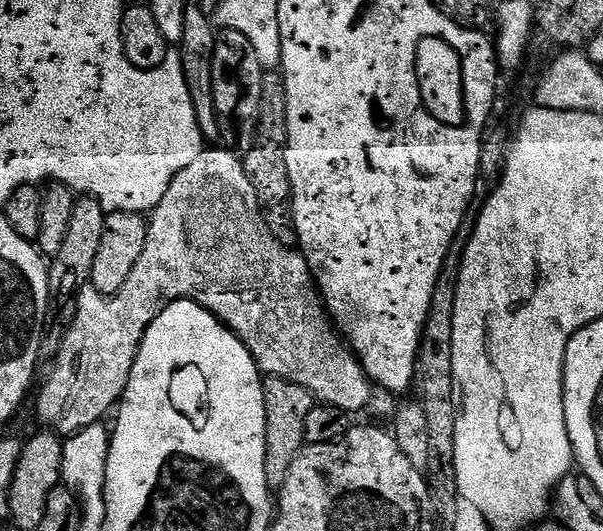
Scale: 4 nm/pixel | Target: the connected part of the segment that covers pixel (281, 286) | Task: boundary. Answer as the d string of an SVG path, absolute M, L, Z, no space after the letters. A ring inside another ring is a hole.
M213 146L205 148L192 165L187 166L185 170L181 170L181 174L177 174L177 178L173 178L169 190L165 190L165 198L161 198L158 208L150 213L145 250L141 250L141 258L137 262L137 266L133 266L133 274L129 274L125 286L121 286L121 290L117 290L117 294L112 296L101 294L90 283L87 283L79 291L77 314L73 318L73 326L69 326L69 330L61 342L61 350L55 361L50 365L51 373L48 374L47 381L44 382L43 389L40 390L39 397L35 400L35 412L39 415L40 422L43 423L40 425L46 426L50 431L66 438L75 435L76 432L85 430L89 426L100 423L104 419L103 415L110 408L112 411L123 399L123 392L129 382L129 374L133 370L133 362L137 358L139 347L145 338L145 330L149 330L151 323L174 300L192 300L193 303L199 304L205 310L212 312L247 347L249 354L255 360L255 364L264 377L276 376L277 378L285 378L289 382L297 382L297 386L305 386L305 390L309 390L309 394L314 396L318 403L337 406L341 410L352 414L358 414L370 402L371 391L373 391L371 379L365 374L359 357L351 351L347 341L343 339L339 329L335 327L331 317L327 315L327 305L324 304L318 288L315 287L315 281L311 278L311 271L307 265L307 260L303 257L303 253L296 250L292 245L282 244L269 230L263 212L259 208L257 194L253 190L253 182L249 182L249 174L244 168L240 155L222 146Z

